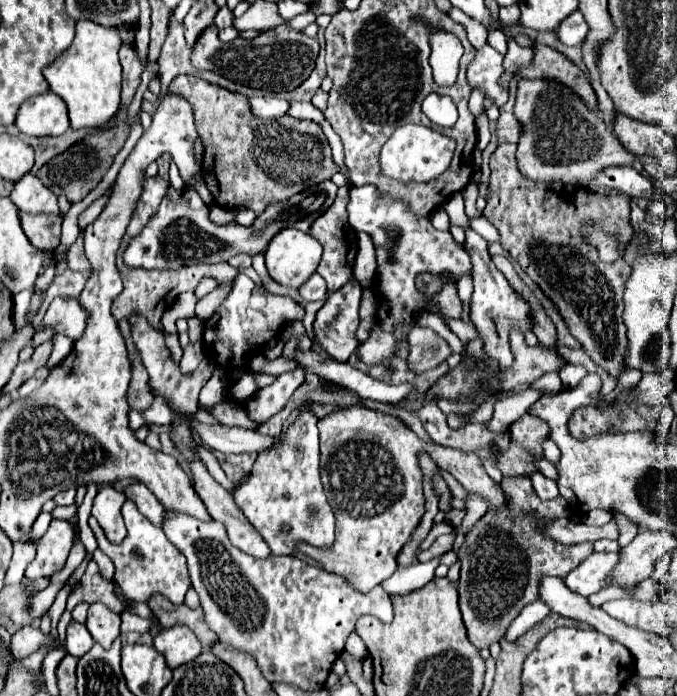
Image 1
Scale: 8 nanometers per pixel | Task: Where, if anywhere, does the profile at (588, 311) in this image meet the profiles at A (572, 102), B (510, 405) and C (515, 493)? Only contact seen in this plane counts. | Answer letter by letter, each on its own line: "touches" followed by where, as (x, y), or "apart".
A: touches (523, 175)
B: apart
C: apart

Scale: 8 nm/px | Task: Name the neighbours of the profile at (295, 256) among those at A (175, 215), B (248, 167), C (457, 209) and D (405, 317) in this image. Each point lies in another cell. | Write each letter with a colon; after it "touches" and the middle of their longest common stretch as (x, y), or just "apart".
A: touches (283, 229)
B: apart
C: apart
D: apart

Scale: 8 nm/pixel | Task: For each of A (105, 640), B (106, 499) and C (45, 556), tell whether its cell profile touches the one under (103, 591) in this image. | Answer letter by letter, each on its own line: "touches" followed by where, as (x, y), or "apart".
A: touches (107, 606)
B: apart
C: apart

